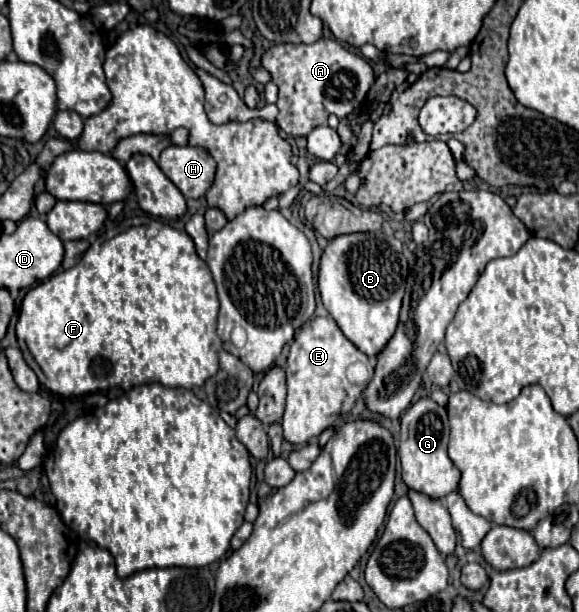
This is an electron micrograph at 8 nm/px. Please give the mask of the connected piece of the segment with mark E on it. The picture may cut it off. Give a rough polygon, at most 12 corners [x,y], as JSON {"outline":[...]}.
{"outline":[[330,316],[296,332],[284,438],[308,444],[372,378]]}

